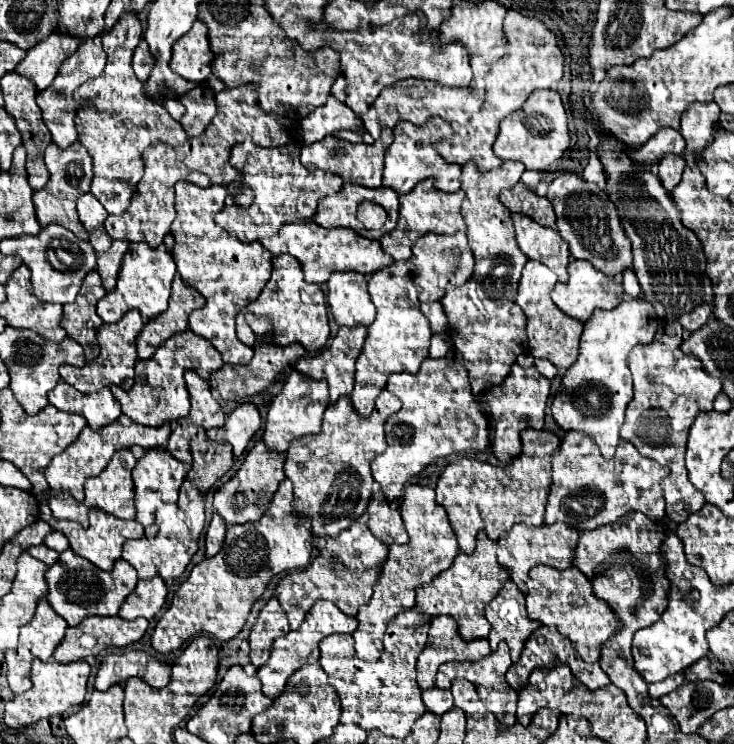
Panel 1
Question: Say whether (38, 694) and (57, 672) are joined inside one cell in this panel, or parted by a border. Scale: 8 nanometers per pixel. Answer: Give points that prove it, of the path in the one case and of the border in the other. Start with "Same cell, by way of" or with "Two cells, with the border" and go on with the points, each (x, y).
Same cell, by way of (47, 683)

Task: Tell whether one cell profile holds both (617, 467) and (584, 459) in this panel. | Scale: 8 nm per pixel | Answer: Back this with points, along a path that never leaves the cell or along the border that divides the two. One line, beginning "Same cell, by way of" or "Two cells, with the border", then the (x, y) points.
Same cell, by way of (614, 473), (590, 467)

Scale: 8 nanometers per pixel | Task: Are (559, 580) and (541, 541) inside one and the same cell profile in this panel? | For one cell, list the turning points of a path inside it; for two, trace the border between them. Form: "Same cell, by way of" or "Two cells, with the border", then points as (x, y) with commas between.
Two cells, with the border (549, 567), (554, 567), (558, 570), (565, 570), (569, 569), (569, 567), (572, 566)

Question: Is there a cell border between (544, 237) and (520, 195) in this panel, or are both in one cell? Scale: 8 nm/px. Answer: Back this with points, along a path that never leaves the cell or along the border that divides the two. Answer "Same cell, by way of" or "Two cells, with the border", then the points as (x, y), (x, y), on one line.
Two cells, with the border (512, 214), (521, 214), (522, 216), (530, 217), (539, 225), (556, 228)

